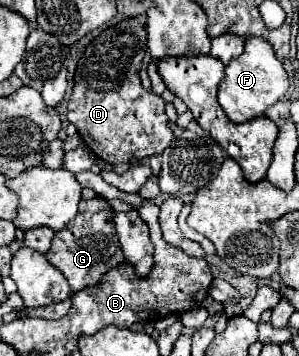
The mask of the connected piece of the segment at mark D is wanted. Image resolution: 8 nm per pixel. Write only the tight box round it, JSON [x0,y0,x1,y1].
[68,17,174,163]

